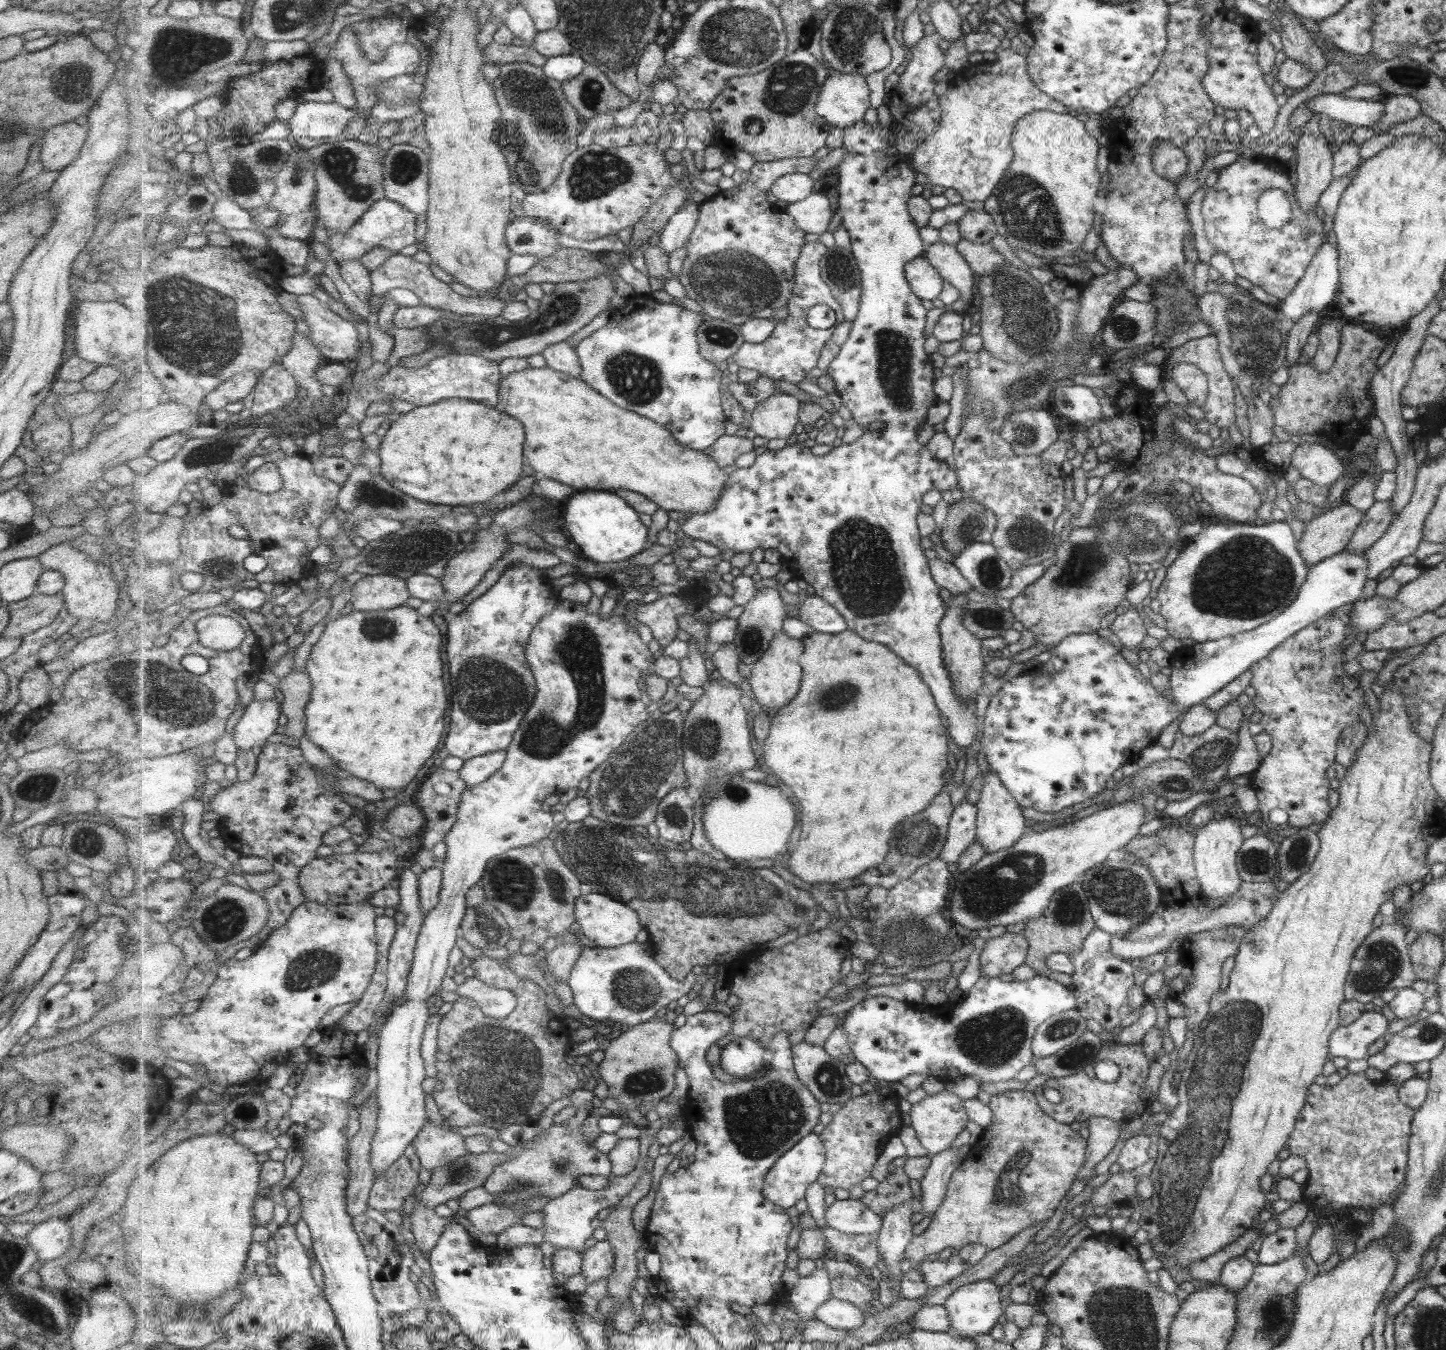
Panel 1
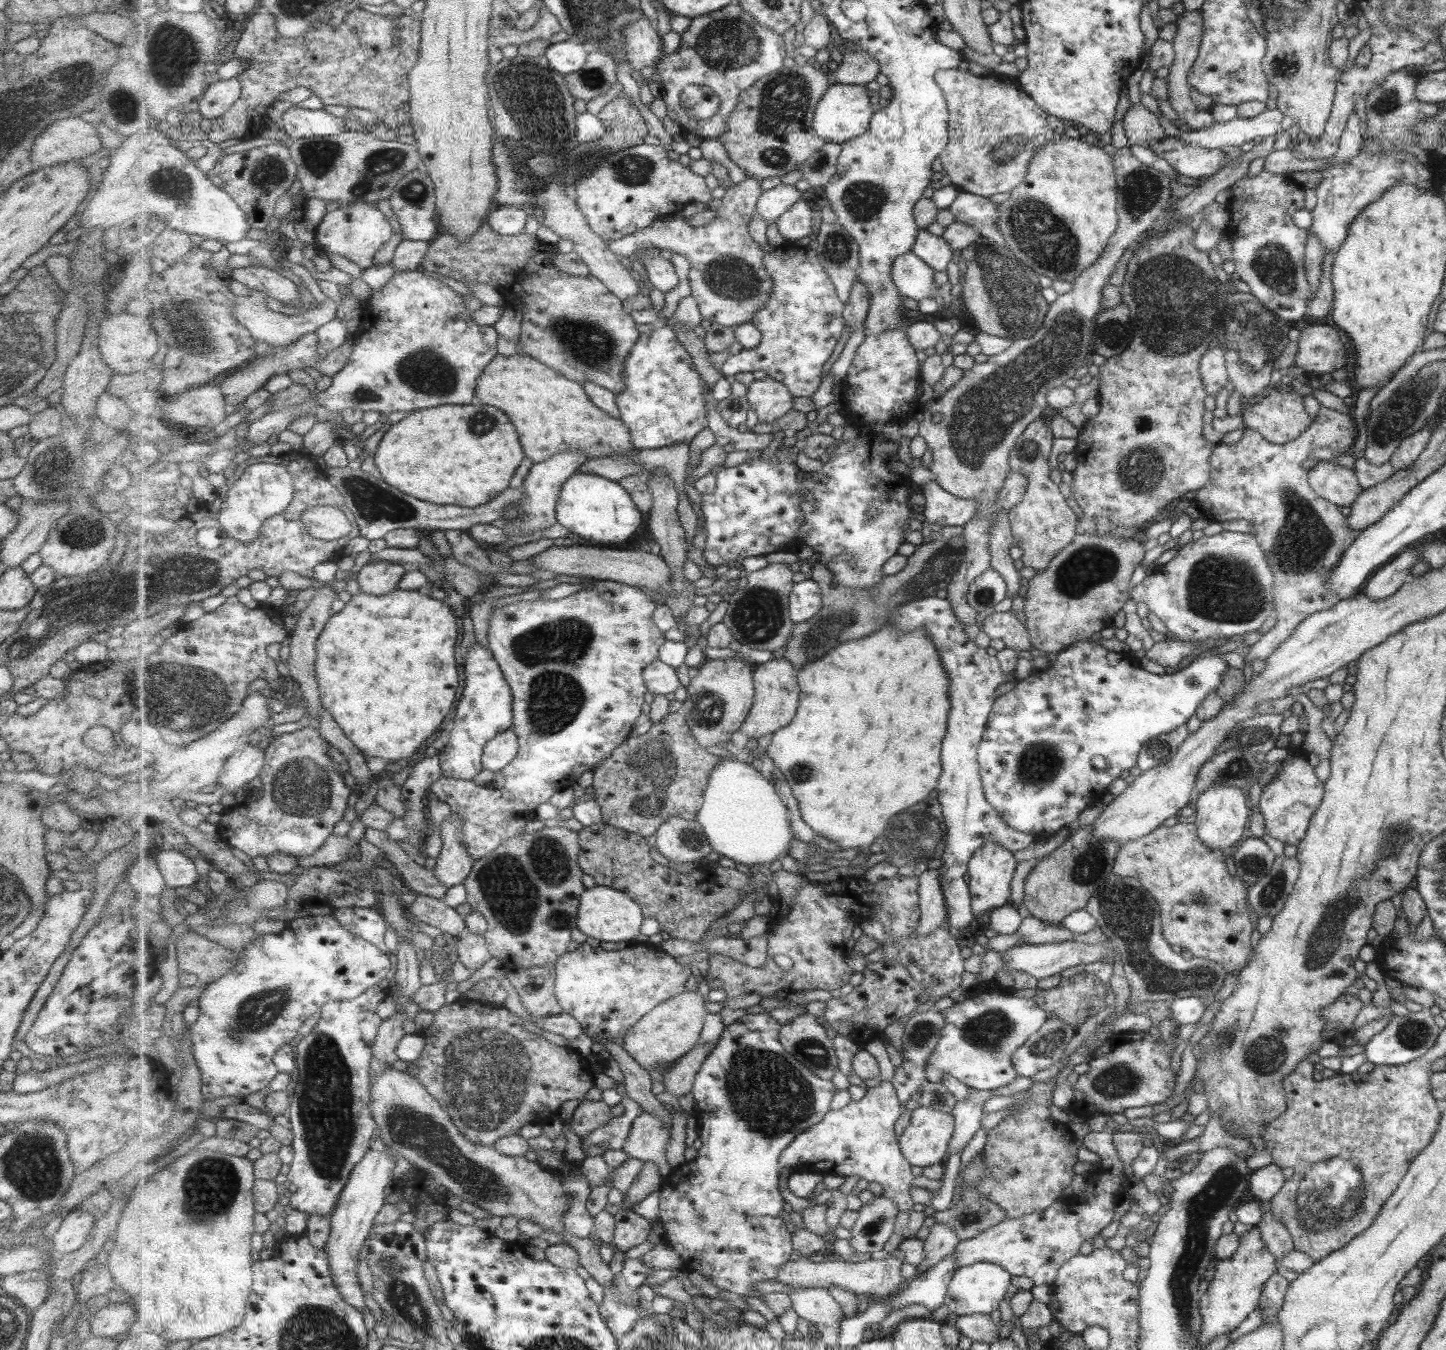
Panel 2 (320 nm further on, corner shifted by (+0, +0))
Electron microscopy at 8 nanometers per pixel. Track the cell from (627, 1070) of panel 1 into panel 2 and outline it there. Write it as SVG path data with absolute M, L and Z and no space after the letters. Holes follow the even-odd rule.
M695 989L663 1002L625 1035L623 1047L648 1071L655 1068L665 1074L680 1058L699 1045L705 1016L709 1014L705 1001L703 994Z

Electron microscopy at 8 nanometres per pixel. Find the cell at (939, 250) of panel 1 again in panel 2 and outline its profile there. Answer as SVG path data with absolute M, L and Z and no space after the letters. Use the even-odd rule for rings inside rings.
M927 229L920 230L912 251L925 263L928 263L935 272L941 272L943 275L953 256L951 247L945 242L945 239L931 234Z

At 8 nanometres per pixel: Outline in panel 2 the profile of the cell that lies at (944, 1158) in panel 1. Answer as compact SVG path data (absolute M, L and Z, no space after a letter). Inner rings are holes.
M967 1088L967 1098L959 1100L950 1110L954 1119L952 1138L948 1142L947 1154L961 1152L974 1132L980 1127L983 1103L993 1097L993 1090Z

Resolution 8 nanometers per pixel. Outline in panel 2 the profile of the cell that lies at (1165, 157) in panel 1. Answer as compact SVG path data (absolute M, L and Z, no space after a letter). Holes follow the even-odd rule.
M1141 103L1129 105L1123 116L1123 129L1127 137L1127 146L1145 147L1163 140L1163 130L1157 118Z

